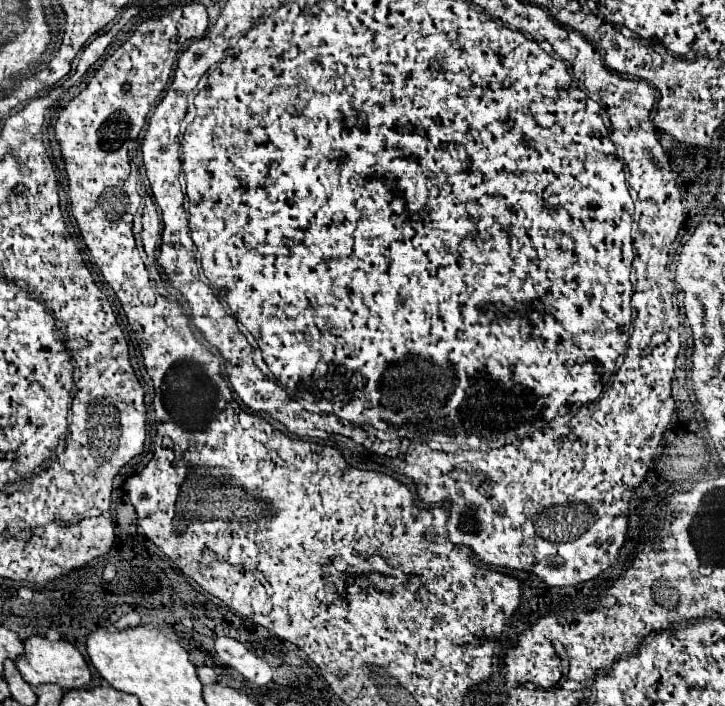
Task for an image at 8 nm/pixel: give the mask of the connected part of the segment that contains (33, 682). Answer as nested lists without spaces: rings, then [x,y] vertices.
[[[32,636],[24,642],[24,658],[16,660],[16,666],[22,674],[22,678],[30,684],[30,686],[40,686],[40,684],[56,684],[62,690],[78,690],[84,688],[92,682],[92,674],[90,668],[84,660],[84,656],[78,652],[76,646],[72,646],[66,640],[58,640],[52,642],[48,638],[42,636]]]

